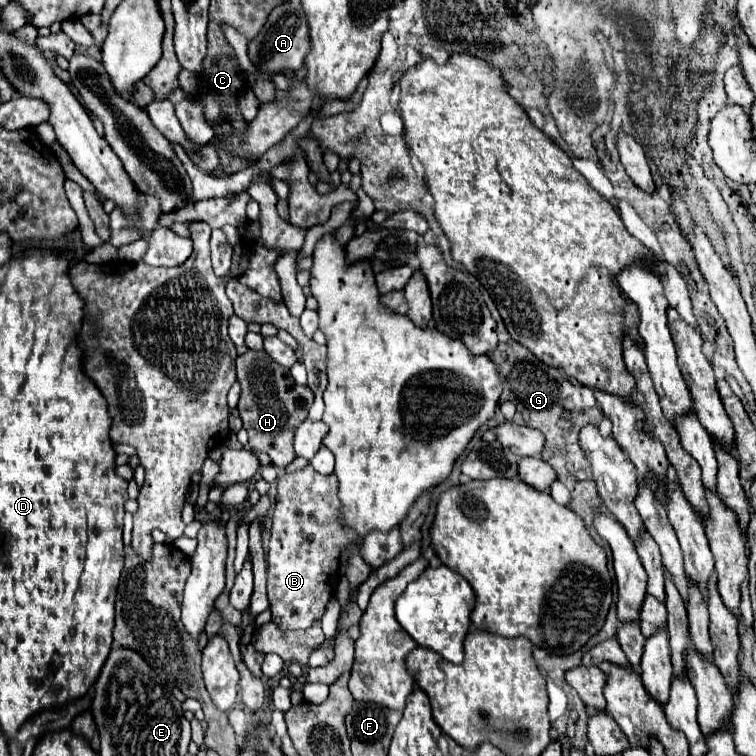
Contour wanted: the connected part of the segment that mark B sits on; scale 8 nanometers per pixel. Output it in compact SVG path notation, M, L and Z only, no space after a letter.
M305 466L291 474L283 472L277 478L277 500L267 552L267 594L273 614L271 620L281 630L307 630L325 614L329 600L335 596L341 546L357 538L353 530L341 528L337 518L339 498L337 478L333 474L321 476L311 466Z

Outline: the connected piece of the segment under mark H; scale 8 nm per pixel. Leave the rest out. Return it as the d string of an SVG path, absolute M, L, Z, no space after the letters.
M247 350L245 354L237 356L235 362L237 382L241 386L239 416L249 434L249 444L255 452L269 454L273 466L285 468L291 460L295 460L293 434L295 428L307 418L307 408L313 404L313 392L297 386L291 372L285 370L285 366L277 366L277 362L273 362L265 350Z

